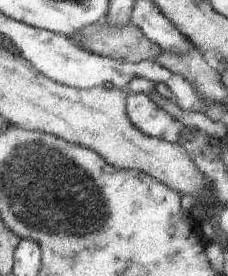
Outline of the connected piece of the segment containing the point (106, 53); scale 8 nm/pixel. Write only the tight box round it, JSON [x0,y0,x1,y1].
[75,19,163,65]

